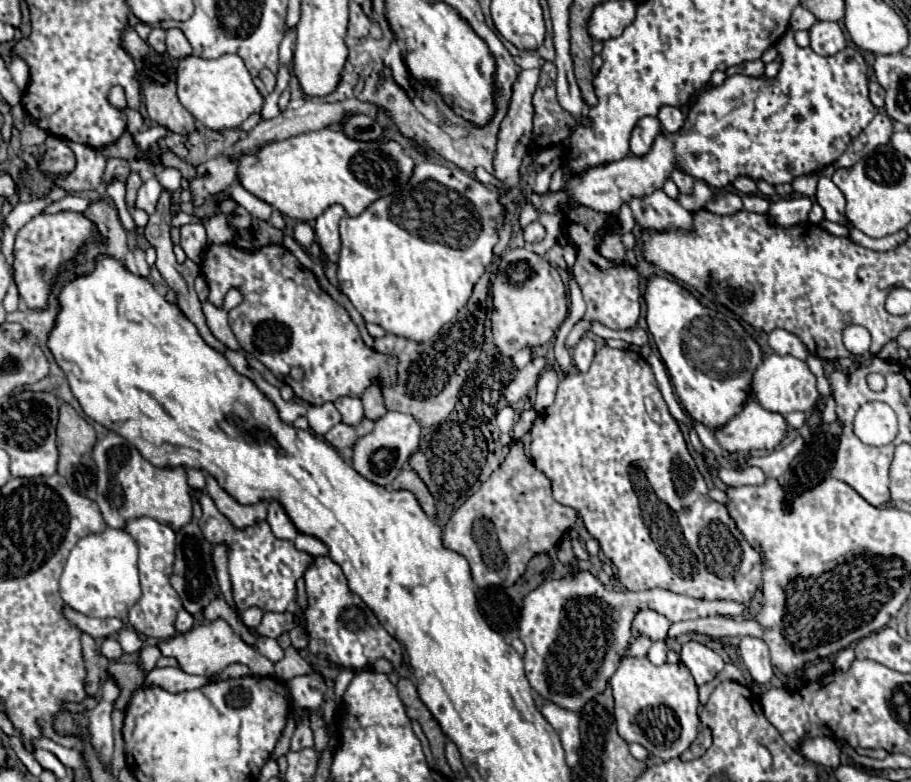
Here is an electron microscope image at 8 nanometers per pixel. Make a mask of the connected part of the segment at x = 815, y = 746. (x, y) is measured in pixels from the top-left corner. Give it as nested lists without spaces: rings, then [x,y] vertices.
[[[808,738],[800,746],[800,754],[822,766],[840,766],[840,748],[832,738]]]

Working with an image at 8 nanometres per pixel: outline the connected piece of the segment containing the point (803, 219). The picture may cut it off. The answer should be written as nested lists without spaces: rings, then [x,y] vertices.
[[[782,198],[771,204],[767,215],[776,226],[790,228],[794,224],[806,224],[810,208],[810,198]]]

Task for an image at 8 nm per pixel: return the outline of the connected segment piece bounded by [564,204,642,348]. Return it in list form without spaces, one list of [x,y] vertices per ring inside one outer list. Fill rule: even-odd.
[[[576,204],[572,208],[564,210],[564,234],[572,240],[576,246],[576,264],[572,266],[572,274],[576,282],[580,284],[584,302],[586,302],[586,314],[580,322],[574,324],[572,332],[568,334],[568,348],[572,348],[588,330],[592,320],[612,328],[612,330],[630,330],[638,324],[642,304],[640,304],[640,274],[636,268],[630,268],[630,264],[618,264],[614,260],[604,258],[598,252],[598,246],[610,226],[612,214],[606,212],[594,212],[592,208],[586,208],[582,204]]]

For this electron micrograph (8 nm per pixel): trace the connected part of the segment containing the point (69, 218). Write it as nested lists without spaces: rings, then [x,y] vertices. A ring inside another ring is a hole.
[[[56,212],[56,214],[38,214],[16,234],[14,242],[14,284],[18,296],[28,310],[48,308],[50,290],[56,282],[60,266],[78,256],[80,248],[88,242],[104,240],[96,224],[90,222],[82,212]]]

